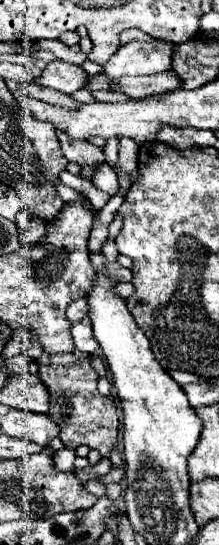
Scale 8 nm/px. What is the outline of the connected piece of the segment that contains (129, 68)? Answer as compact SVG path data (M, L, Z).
M152 41L152 43L128 43L120 47L120 51L102 67L102 73L108 81L116 81L124 75L154 75L168 71L172 67L172 49L174 45L168 41Z

